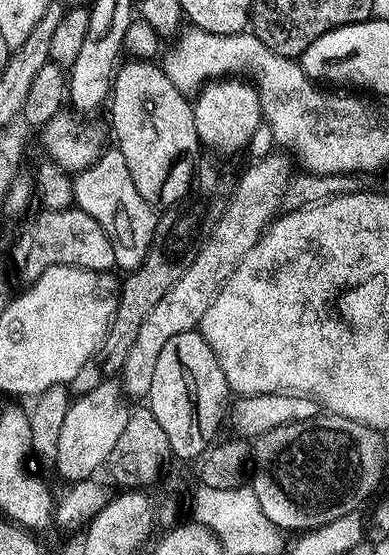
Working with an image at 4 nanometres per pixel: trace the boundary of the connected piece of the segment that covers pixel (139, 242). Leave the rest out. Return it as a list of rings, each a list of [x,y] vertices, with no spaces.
[[[105,149],[94,165],[87,166],[73,177],[72,187],[75,205],[82,212],[94,216],[94,220],[102,224],[106,236],[110,236],[110,244],[114,244],[116,266],[124,269],[124,272],[139,268],[142,260],[146,260],[146,252],[150,252],[158,214],[152,205],[142,200],[142,192],[134,188],[130,168],[126,168],[126,156],[122,156],[118,149]]]

